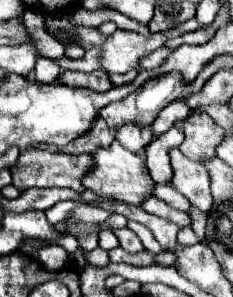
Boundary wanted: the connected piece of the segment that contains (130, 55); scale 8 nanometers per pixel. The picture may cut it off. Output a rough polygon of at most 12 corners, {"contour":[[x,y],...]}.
{"contour":[[190,19],[150,37],[116,29],[102,47],[102,69],[126,73],[166,39],[196,31]]}

